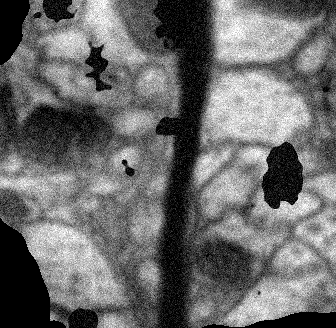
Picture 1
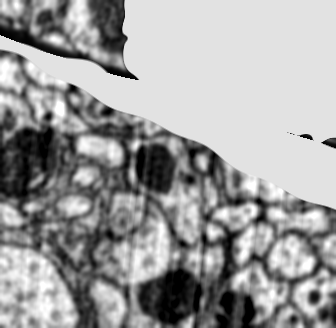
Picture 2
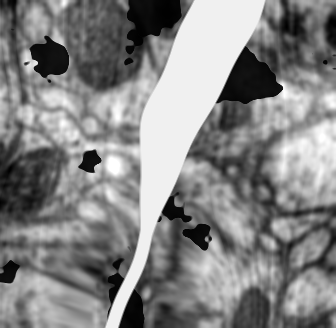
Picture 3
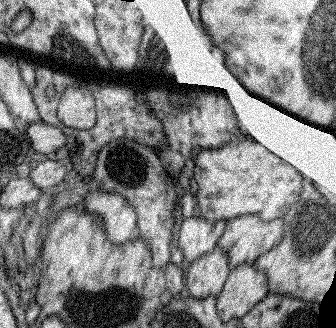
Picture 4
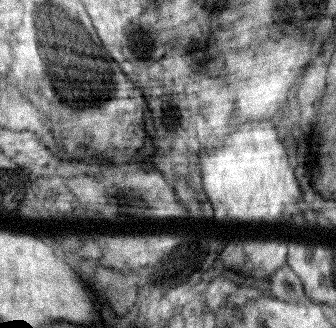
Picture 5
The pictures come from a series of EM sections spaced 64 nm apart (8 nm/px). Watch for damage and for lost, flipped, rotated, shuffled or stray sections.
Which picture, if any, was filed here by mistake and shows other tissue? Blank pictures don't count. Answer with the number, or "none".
none

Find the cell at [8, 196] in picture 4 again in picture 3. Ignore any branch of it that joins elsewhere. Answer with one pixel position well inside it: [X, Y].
[94, 209]

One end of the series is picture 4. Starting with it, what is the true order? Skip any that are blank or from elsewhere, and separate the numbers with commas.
4, 1, 2, 5, 3

